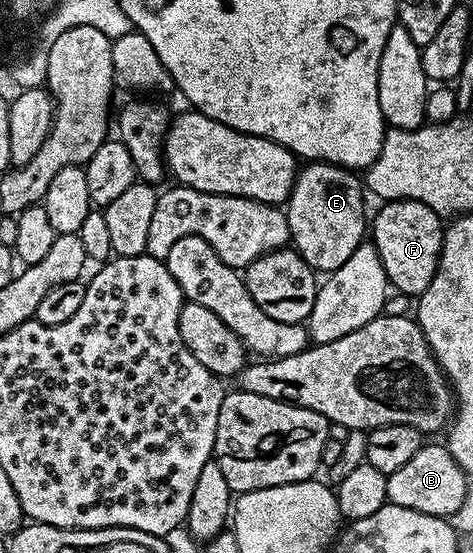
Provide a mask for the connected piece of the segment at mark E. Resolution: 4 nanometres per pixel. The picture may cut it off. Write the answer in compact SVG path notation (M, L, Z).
M308 161L295 175L295 183L285 203L290 245L316 272L341 268L365 240L369 218L363 215L365 186L358 173L328 162Z

